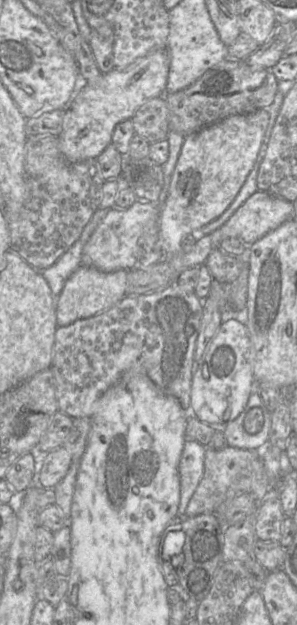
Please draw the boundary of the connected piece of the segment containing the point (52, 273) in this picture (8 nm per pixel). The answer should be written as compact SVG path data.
M97 209L79 239L50 267L41 271L56 301L68 278L82 265L83 248L109 209Z

